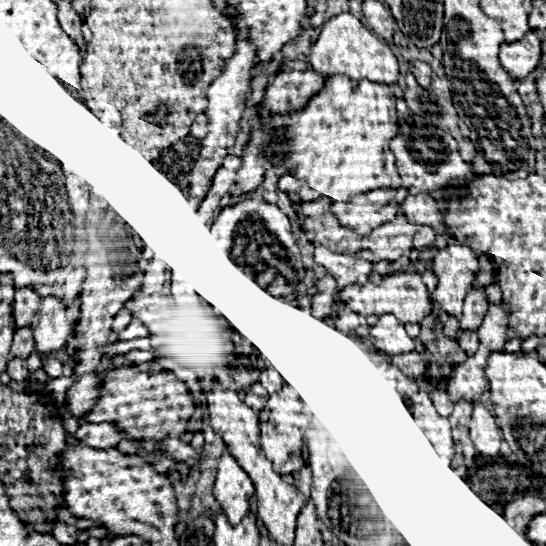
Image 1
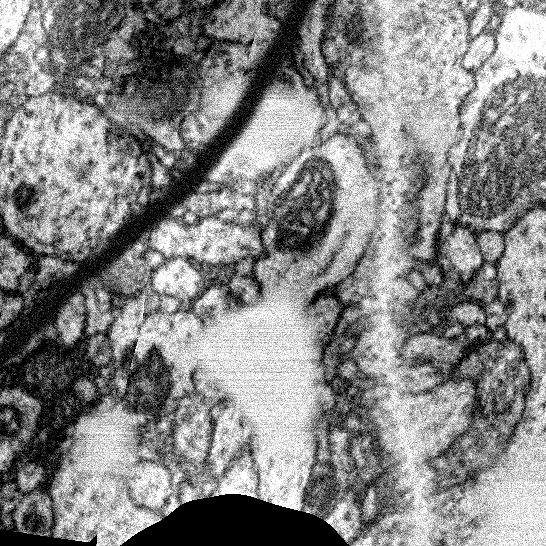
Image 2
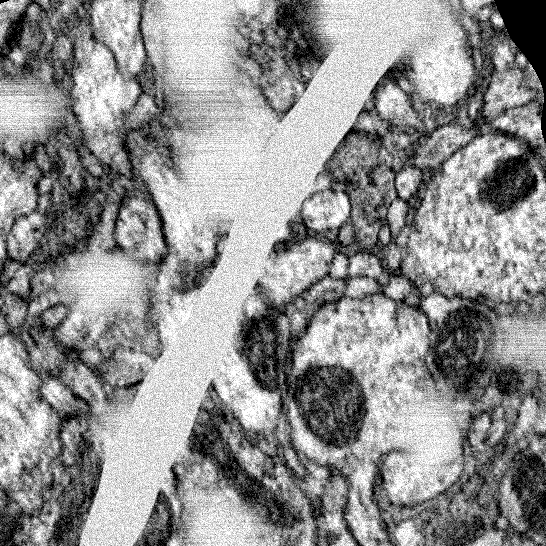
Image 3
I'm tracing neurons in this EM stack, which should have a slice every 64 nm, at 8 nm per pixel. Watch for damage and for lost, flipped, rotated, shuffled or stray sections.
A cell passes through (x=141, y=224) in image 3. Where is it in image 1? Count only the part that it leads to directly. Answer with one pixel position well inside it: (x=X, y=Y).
(x=278, y=504)

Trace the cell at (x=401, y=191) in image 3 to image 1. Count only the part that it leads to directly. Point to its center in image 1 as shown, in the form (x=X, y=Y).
(x=469, y=341)

